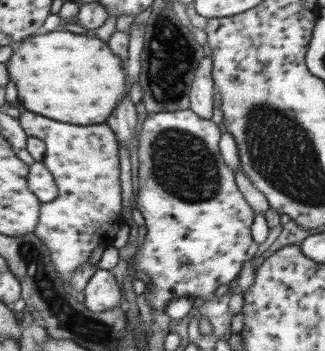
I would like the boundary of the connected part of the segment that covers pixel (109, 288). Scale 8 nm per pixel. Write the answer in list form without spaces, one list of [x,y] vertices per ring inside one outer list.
[[[98,268],[84,288],[84,304],[92,311],[109,311],[115,307],[124,307],[121,303],[122,291],[117,280],[109,270]]]

